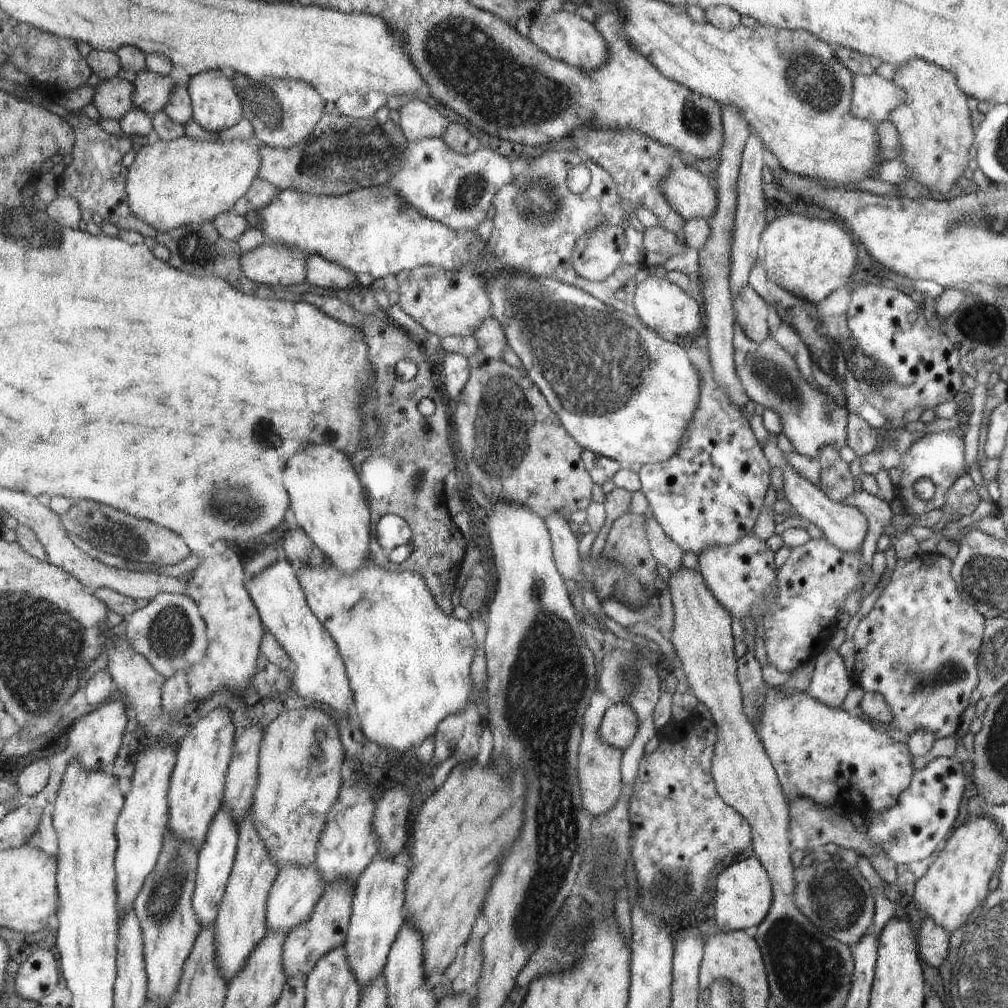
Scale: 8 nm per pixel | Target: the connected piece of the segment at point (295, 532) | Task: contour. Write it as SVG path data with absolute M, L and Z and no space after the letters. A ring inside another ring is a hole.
M302 528L290 529L284 535L283 550L285 558L294 560L298 564L312 564L318 566L324 562L324 554L312 542L312 538Z

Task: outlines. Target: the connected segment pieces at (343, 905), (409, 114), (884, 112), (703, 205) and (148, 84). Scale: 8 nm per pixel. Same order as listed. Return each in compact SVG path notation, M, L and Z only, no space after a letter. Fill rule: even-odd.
M346 882L335 883L324 888L324 895L311 918L286 936L281 953L281 966L285 970L287 980L297 975L306 977L317 967L322 958L345 945L352 919L354 888L354 885Z
M416 96L404 99L400 112L400 128L408 141L418 141L422 138L444 136L449 122L430 100Z
M876 73L856 76L853 114L876 124L885 122L907 100L904 89Z
M678 163L660 180L660 190L674 212L686 220L710 220L717 212L718 192L708 176L698 174L694 168Z
M150 70L135 76L133 80L137 94L135 104L152 116L165 111L177 90L176 80L172 76L162 77Z

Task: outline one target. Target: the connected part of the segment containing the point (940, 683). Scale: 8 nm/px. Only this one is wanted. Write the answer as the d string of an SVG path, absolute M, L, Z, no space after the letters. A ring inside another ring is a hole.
M920 553L910 560L897 558L888 584L872 610L862 618L852 638L856 653L853 671L858 671L858 686L864 692L876 692L884 698L894 716L892 722L900 732L910 735L924 730L936 740L949 738L958 730L960 714L968 706L968 696L972 696L978 686L978 655L986 626L984 616L958 596L952 566L952 560L939 553Z

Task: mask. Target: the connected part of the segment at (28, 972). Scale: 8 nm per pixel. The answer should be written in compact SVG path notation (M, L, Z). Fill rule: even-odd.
M50 949L38 950L36 954L32 954L30 960L22 966L22 970L19 970L18 974L20 974L16 978L18 994L36 1001L52 994L62 980L60 962Z

